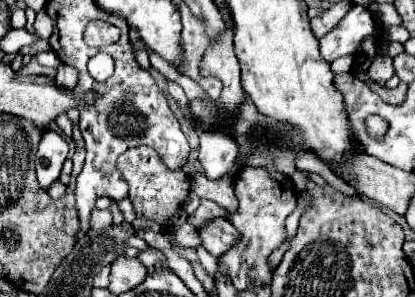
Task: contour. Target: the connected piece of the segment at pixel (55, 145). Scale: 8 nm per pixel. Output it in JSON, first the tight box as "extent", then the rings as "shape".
{"extent":[36,130,68,190],"shape":[[[46,130],[36,152],[36,174],[42,190],[48,190],[58,180],[66,156],[68,156],[66,140],[60,134]]]}

